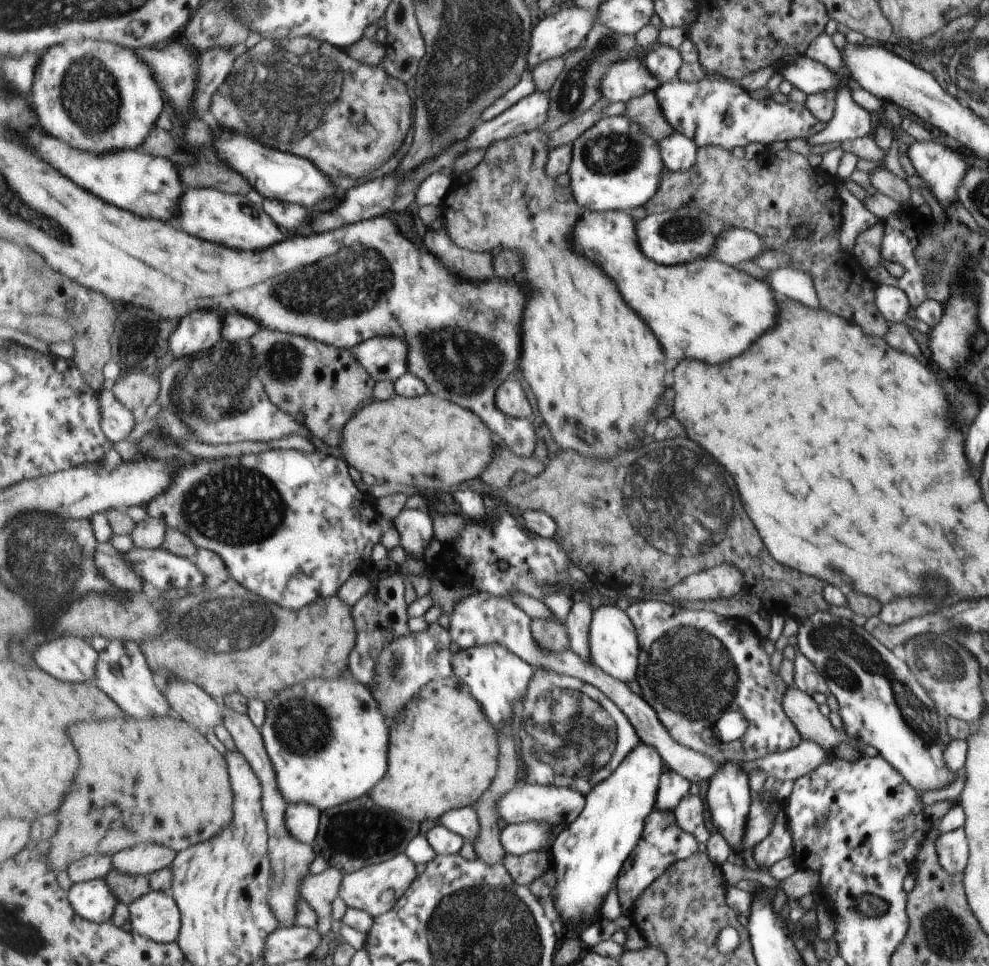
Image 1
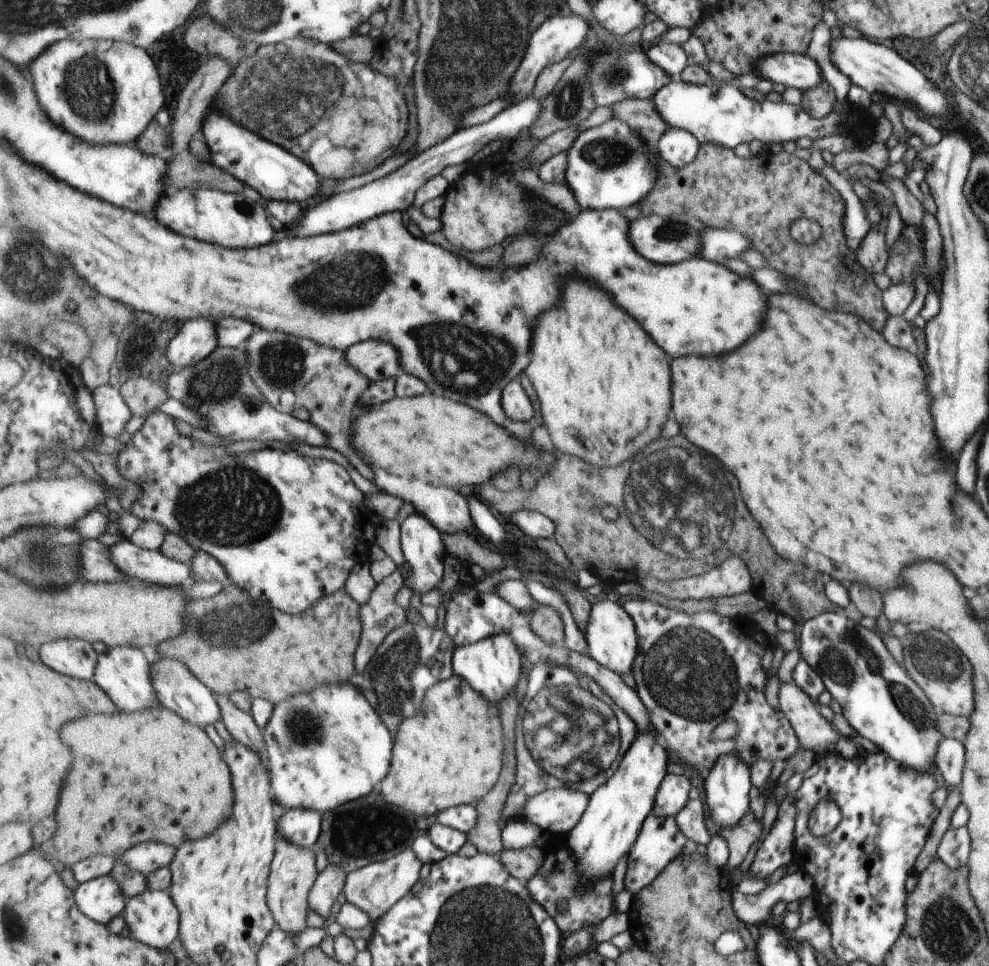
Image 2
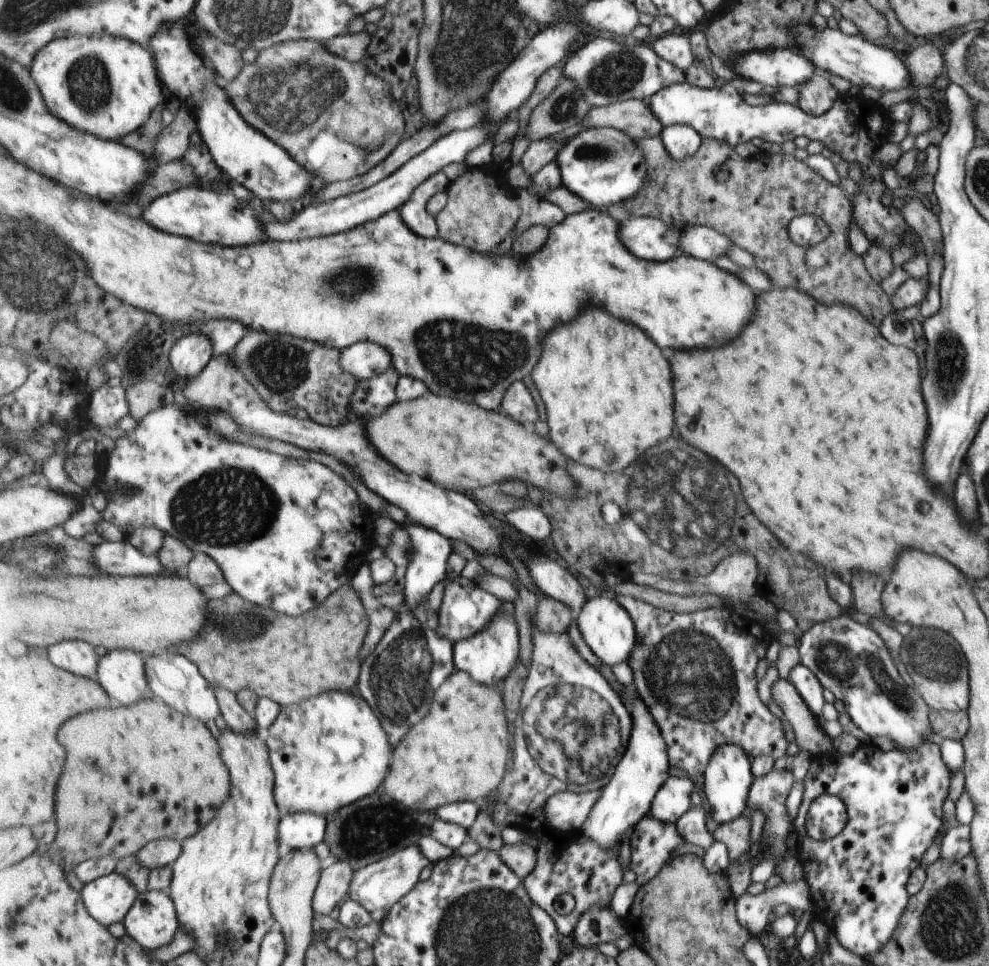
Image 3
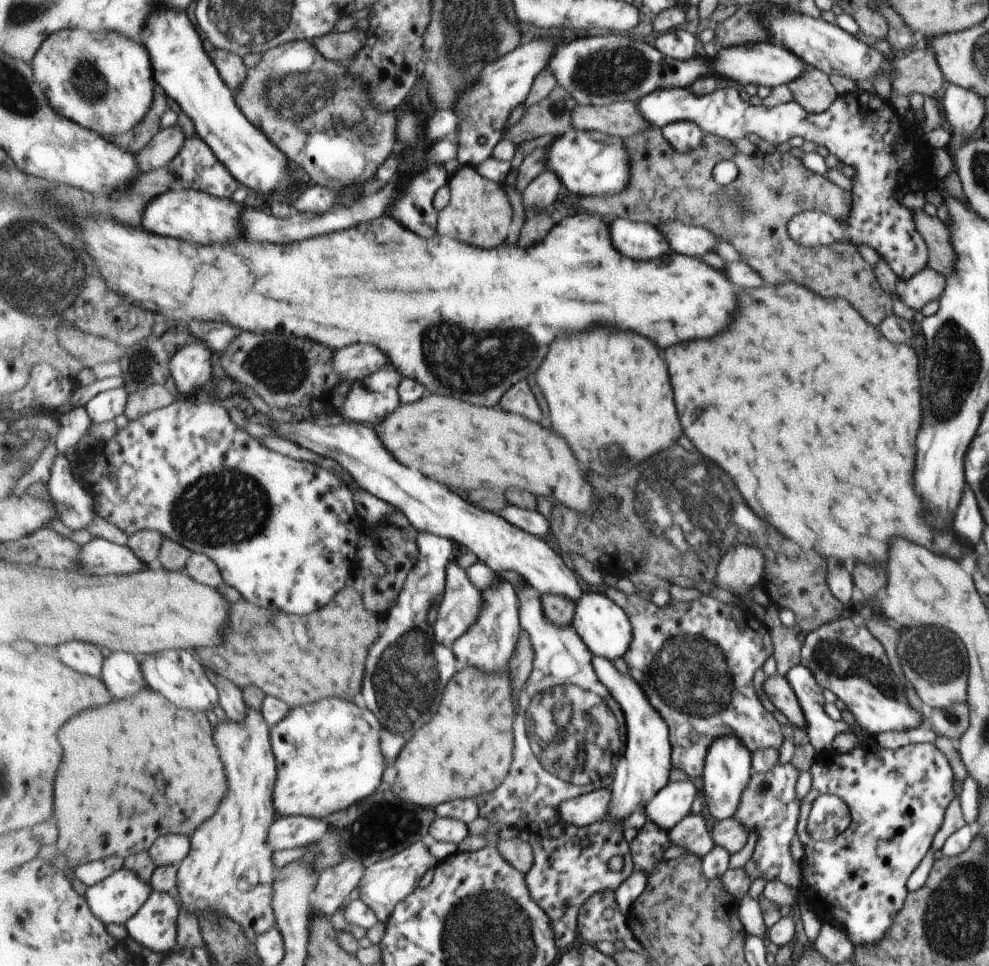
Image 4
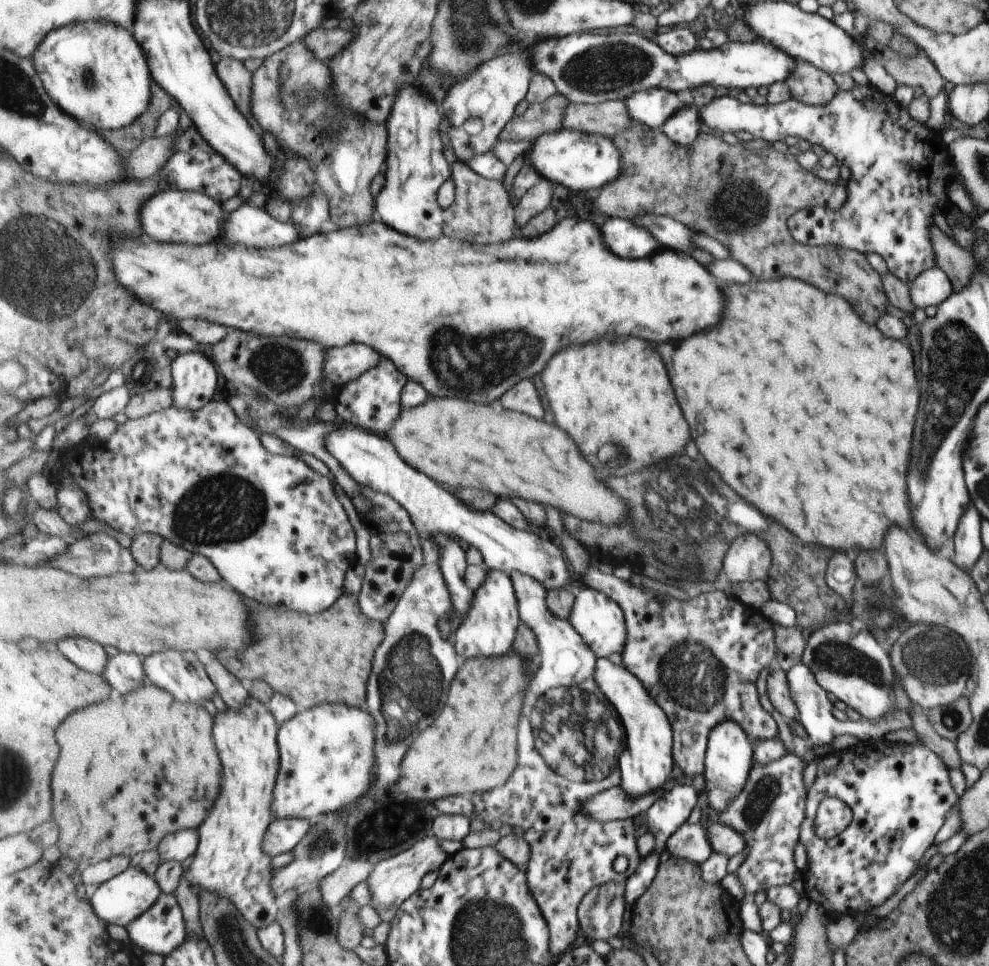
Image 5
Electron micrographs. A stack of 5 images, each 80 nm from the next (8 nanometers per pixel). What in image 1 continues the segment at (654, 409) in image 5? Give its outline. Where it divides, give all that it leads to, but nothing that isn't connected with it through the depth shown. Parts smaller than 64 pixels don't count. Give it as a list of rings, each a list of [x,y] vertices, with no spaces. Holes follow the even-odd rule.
[[[536,129],[496,141],[488,149],[488,158],[476,170],[456,178],[444,200],[443,217],[454,242],[462,248],[483,253],[506,246],[524,254],[532,294],[524,322],[523,374],[534,386],[543,420],[561,450],[572,449],[584,456],[607,461],[649,441],[653,429],[650,422],[656,420],[654,408],[668,388],[664,382],[664,352],[654,338],[652,328],[626,304],[614,280],[592,260],[574,252],[570,244],[572,230],[582,220],[585,210],[577,201],[568,178],[558,180],[548,174],[551,140],[546,129]]]

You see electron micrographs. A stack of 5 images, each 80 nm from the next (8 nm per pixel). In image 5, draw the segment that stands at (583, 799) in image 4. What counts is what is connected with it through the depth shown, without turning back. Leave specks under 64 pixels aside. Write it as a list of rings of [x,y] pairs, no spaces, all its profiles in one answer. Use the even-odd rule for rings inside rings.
[[[620,786],[594,796],[582,806],[582,814],[602,822],[633,819],[638,815],[646,816],[654,802],[662,796],[663,790],[650,792],[646,796],[628,796]]]

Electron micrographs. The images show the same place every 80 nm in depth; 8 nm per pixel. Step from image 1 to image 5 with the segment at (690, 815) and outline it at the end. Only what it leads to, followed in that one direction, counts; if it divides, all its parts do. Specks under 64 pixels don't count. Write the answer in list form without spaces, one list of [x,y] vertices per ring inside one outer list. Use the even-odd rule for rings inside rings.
[[[684,822],[666,842],[666,850],[671,857],[693,861],[701,864],[712,855],[712,846],[708,840],[708,832],[702,824]]]

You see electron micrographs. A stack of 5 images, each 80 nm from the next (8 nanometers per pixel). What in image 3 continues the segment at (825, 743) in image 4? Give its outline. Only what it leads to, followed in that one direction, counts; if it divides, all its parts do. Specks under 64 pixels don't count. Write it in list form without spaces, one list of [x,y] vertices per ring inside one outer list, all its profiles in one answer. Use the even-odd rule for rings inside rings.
[[[798,664],[790,671],[787,679],[800,693],[809,711],[817,718],[818,724],[824,726],[826,719],[822,715],[825,703],[822,696],[823,686],[816,675],[807,666]]]

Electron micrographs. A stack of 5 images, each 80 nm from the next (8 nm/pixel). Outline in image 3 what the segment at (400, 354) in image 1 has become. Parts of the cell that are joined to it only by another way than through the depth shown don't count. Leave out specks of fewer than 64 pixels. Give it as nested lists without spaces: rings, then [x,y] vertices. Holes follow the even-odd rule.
[[[364,341],[342,351],[341,365],[346,372],[357,376],[361,381],[384,375],[394,364],[392,354],[374,342]]]

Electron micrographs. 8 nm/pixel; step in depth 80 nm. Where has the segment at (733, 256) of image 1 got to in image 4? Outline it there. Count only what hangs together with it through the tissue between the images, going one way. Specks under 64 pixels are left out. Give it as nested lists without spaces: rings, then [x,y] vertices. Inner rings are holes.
[[[679,221],[657,222],[658,230],[666,236],[673,254],[682,254],[701,259],[706,253],[714,250],[718,238],[702,226],[683,224]]]

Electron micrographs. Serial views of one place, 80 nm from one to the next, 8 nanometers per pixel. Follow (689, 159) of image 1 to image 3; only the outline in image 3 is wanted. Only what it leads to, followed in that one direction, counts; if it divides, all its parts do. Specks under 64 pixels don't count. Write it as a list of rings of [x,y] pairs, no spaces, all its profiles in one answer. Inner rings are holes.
[[[670,125],[661,132],[661,139],[676,160],[690,158],[700,146],[702,136],[694,128],[686,125]]]

